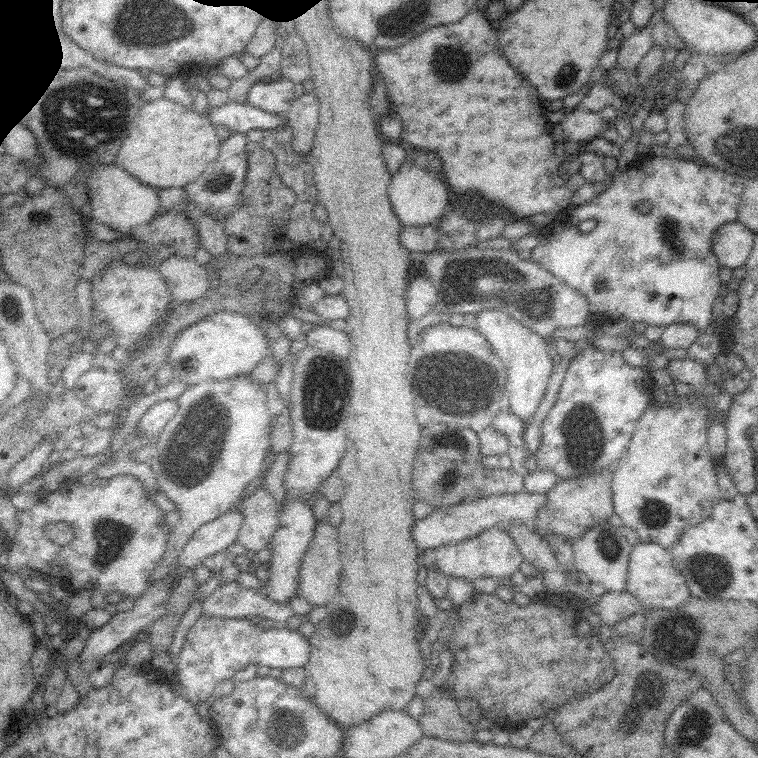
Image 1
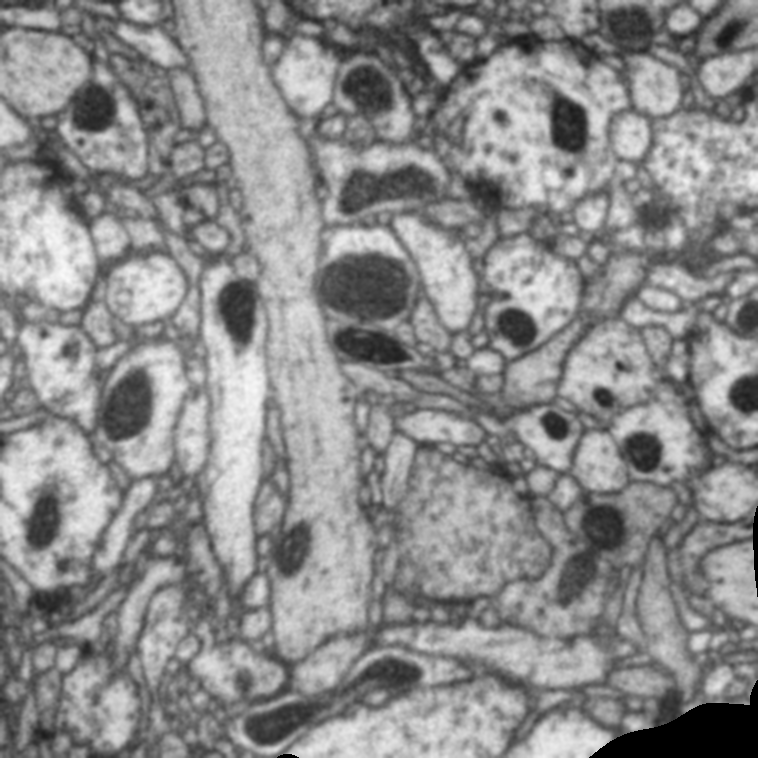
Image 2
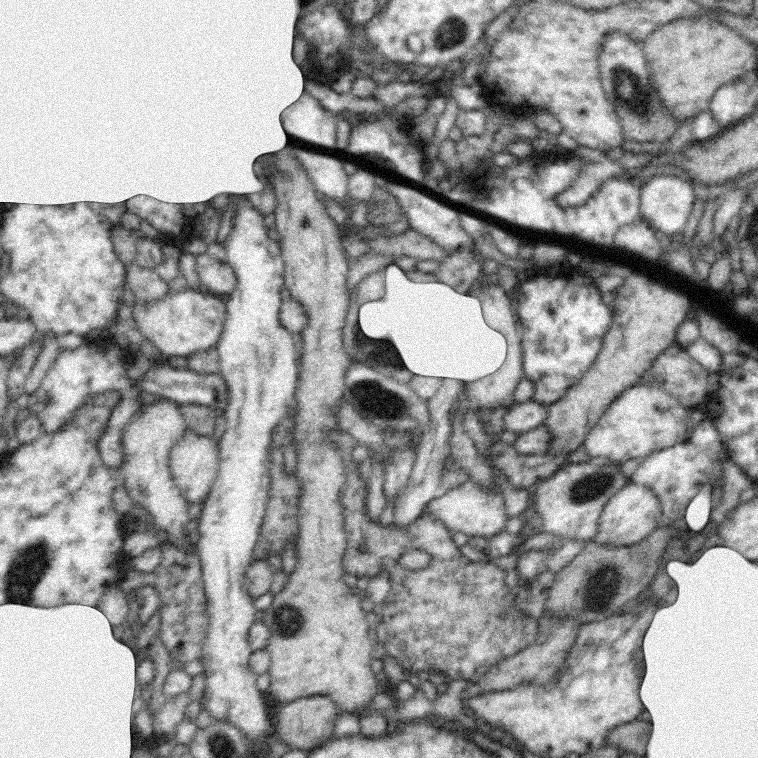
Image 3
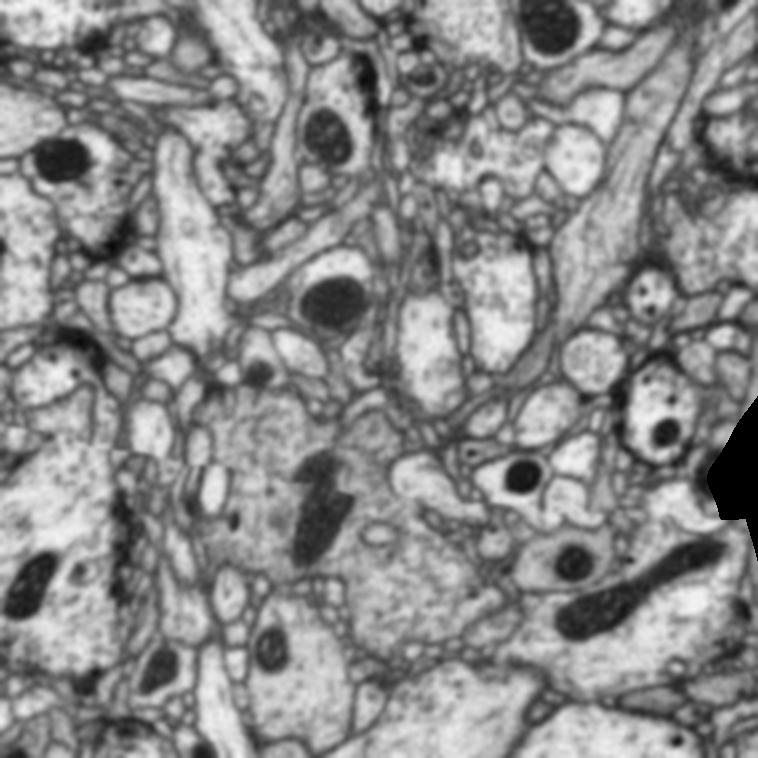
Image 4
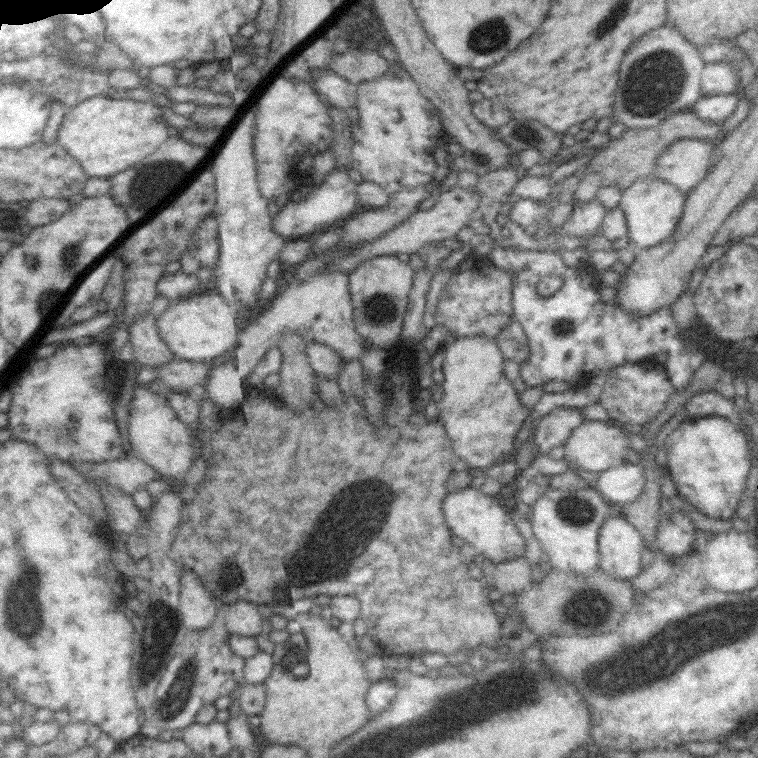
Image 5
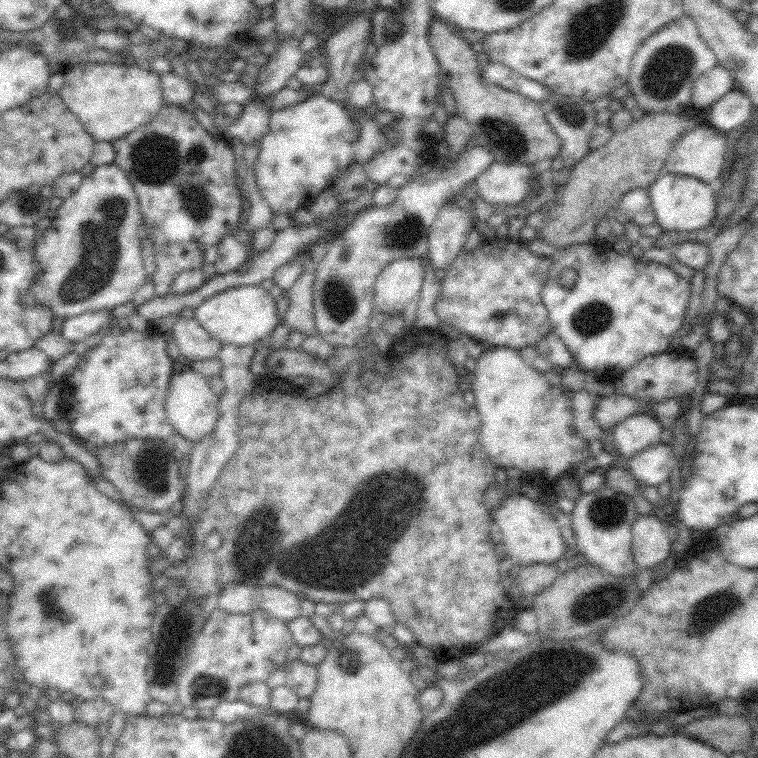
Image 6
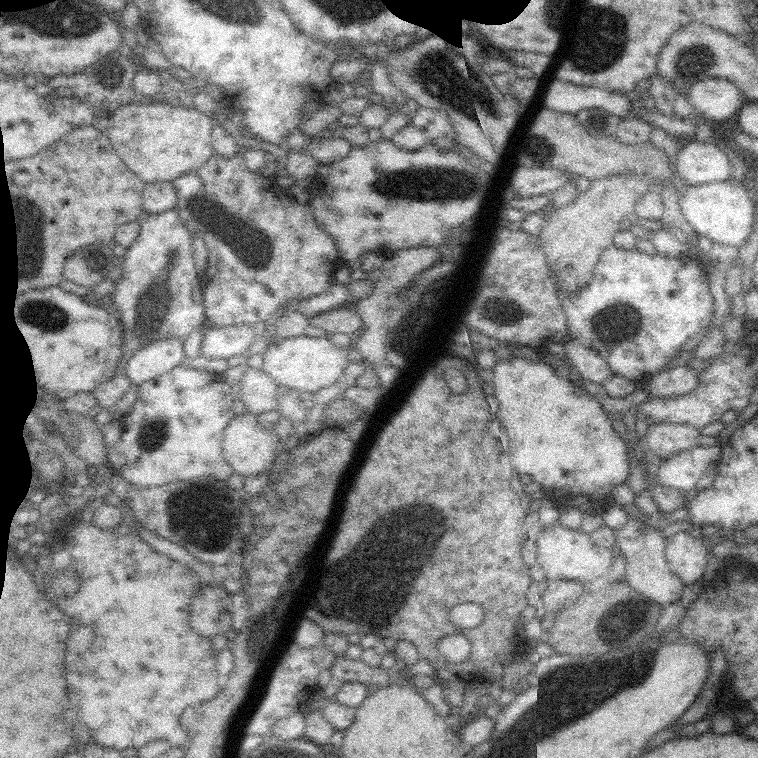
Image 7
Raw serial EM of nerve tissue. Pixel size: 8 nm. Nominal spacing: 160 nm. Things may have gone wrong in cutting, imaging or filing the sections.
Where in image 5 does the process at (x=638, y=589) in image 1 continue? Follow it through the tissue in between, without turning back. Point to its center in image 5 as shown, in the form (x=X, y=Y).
(x=620, y=546)

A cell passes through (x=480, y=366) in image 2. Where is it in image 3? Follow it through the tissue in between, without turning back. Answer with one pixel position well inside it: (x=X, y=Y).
(x=522, y=417)

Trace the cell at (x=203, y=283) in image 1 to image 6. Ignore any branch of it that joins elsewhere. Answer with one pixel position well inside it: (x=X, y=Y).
(x=196, y=344)

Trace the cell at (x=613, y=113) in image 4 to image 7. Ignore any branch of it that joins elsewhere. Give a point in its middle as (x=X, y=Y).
(x=701, y=163)

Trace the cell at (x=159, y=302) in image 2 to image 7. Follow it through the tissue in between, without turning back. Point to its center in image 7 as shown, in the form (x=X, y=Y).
(x=305, y=364)

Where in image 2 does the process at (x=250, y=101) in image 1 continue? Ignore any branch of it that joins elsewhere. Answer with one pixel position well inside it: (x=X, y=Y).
(x=143, y=9)

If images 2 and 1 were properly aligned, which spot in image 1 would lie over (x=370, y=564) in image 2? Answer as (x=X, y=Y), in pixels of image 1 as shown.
(x=420, y=676)

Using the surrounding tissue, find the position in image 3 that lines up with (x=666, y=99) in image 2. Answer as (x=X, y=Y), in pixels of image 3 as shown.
(x=672, y=212)

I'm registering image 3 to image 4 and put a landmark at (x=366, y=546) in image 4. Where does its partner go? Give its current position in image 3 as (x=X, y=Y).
(x=403, y=564)

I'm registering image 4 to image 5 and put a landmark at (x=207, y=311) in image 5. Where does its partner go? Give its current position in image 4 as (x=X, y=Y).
(x=160, y=285)

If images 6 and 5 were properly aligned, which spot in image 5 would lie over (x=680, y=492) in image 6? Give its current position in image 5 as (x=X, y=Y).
(x=650, y=504)

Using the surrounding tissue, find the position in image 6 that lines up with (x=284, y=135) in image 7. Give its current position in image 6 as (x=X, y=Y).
(x=235, y=86)

